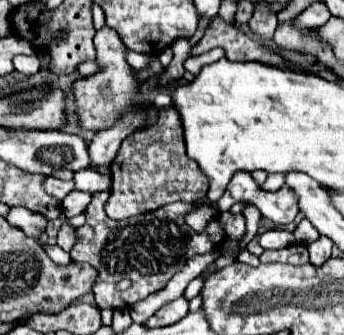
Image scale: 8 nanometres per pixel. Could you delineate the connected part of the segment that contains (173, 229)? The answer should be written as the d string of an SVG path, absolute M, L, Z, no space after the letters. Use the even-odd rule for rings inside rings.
M108 191L93 194L93 200L85 210L87 222L77 230L81 242L71 248L71 258L75 262L87 262L99 272L93 284L95 304L99 308L131 308L131 304L135 304L137 300L163 290L171 276L179 268L183 268L189 256L193 256L193 252L213 252L217 242L223 242L223 228L219 228L217 220L213 220L203 234L195 234L185 224L183 216L191 210L193 204L169 204L165 208L159 208L157 212L147 212L143 216L115 222L109 220L103 210L109 196ZM123 278L131 280L133 286L125 292L117 292L115 284Z

